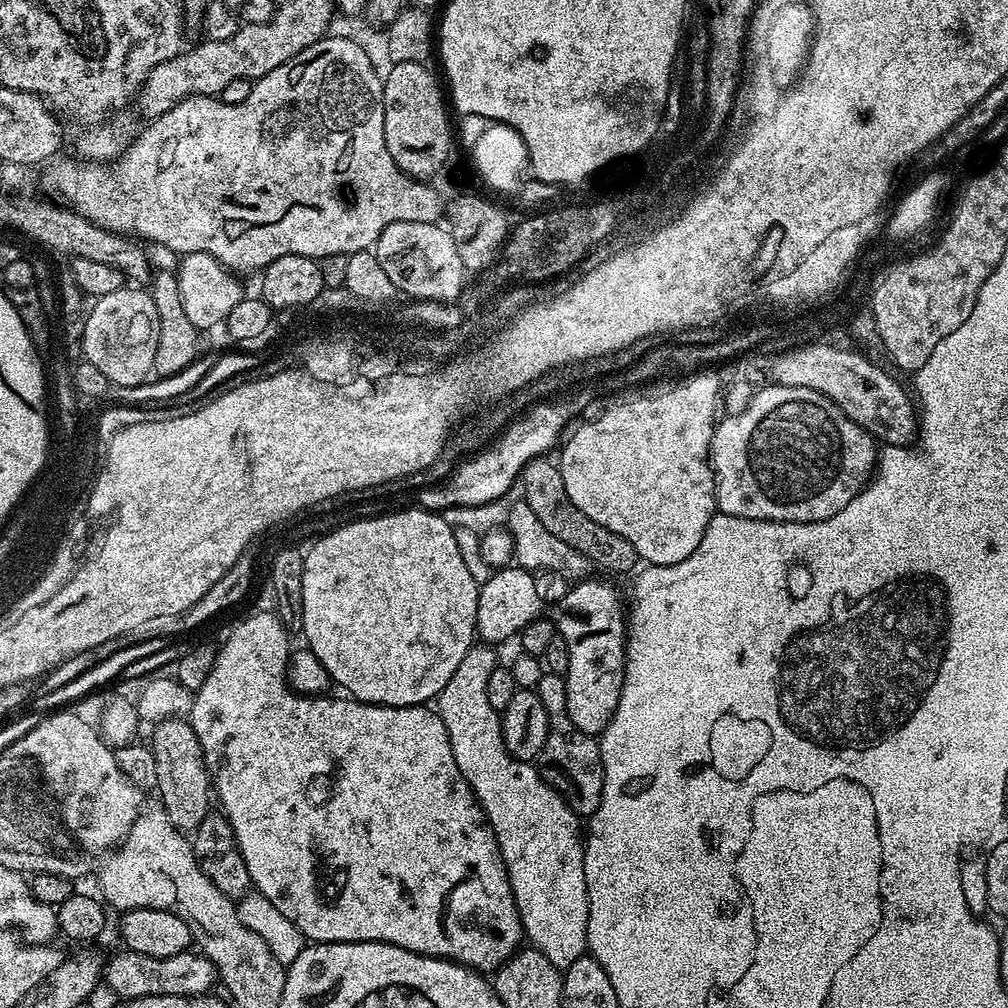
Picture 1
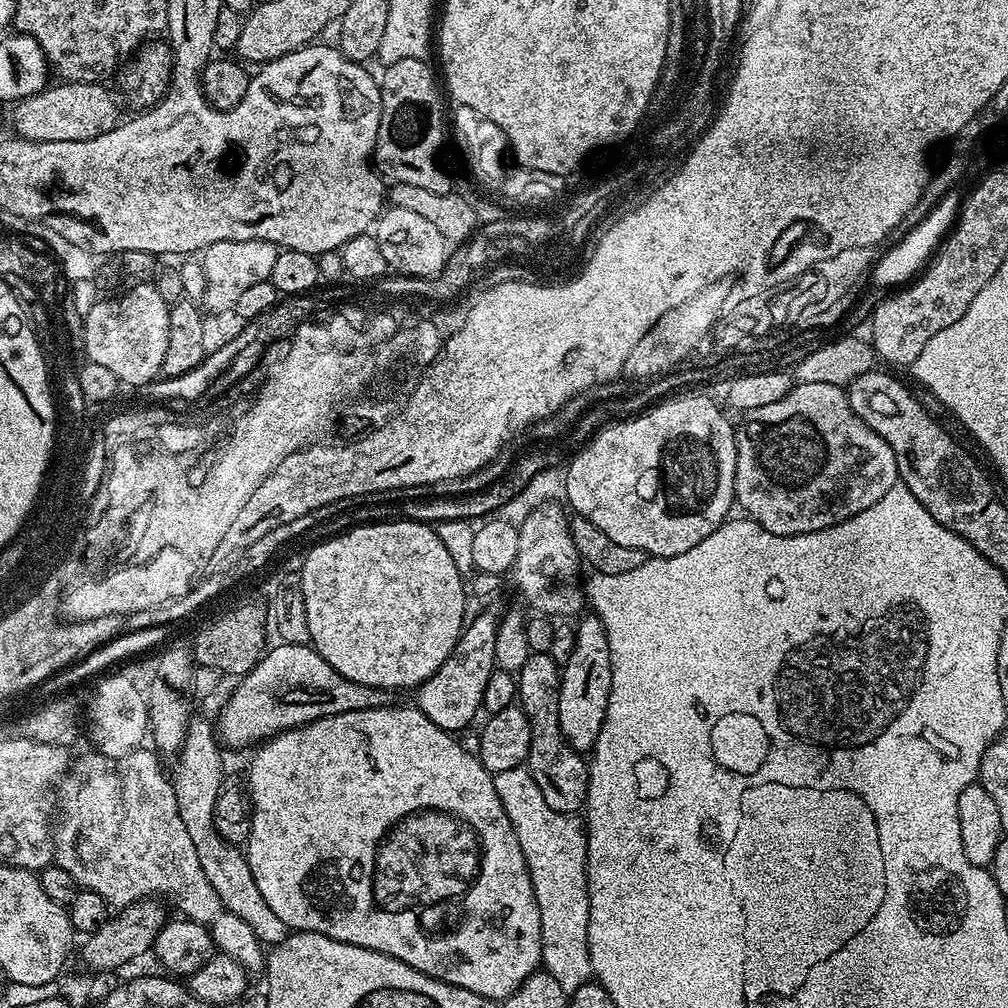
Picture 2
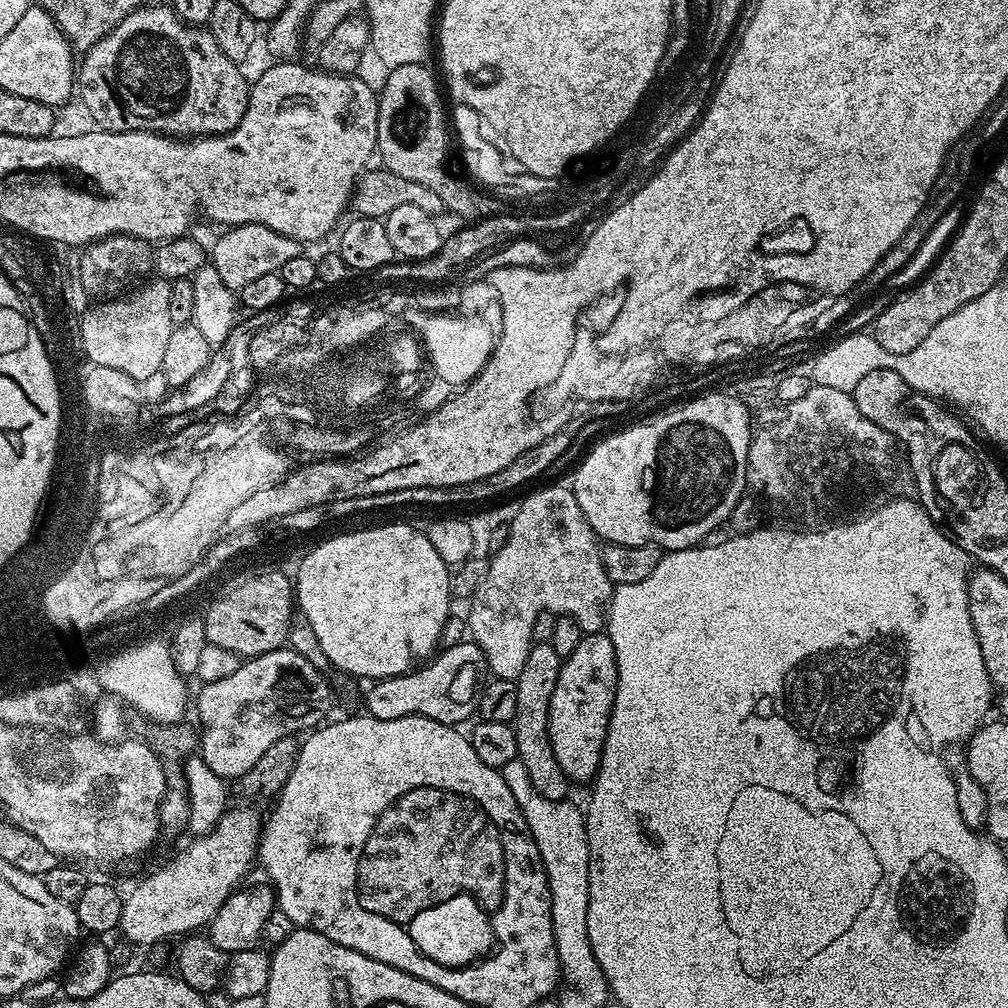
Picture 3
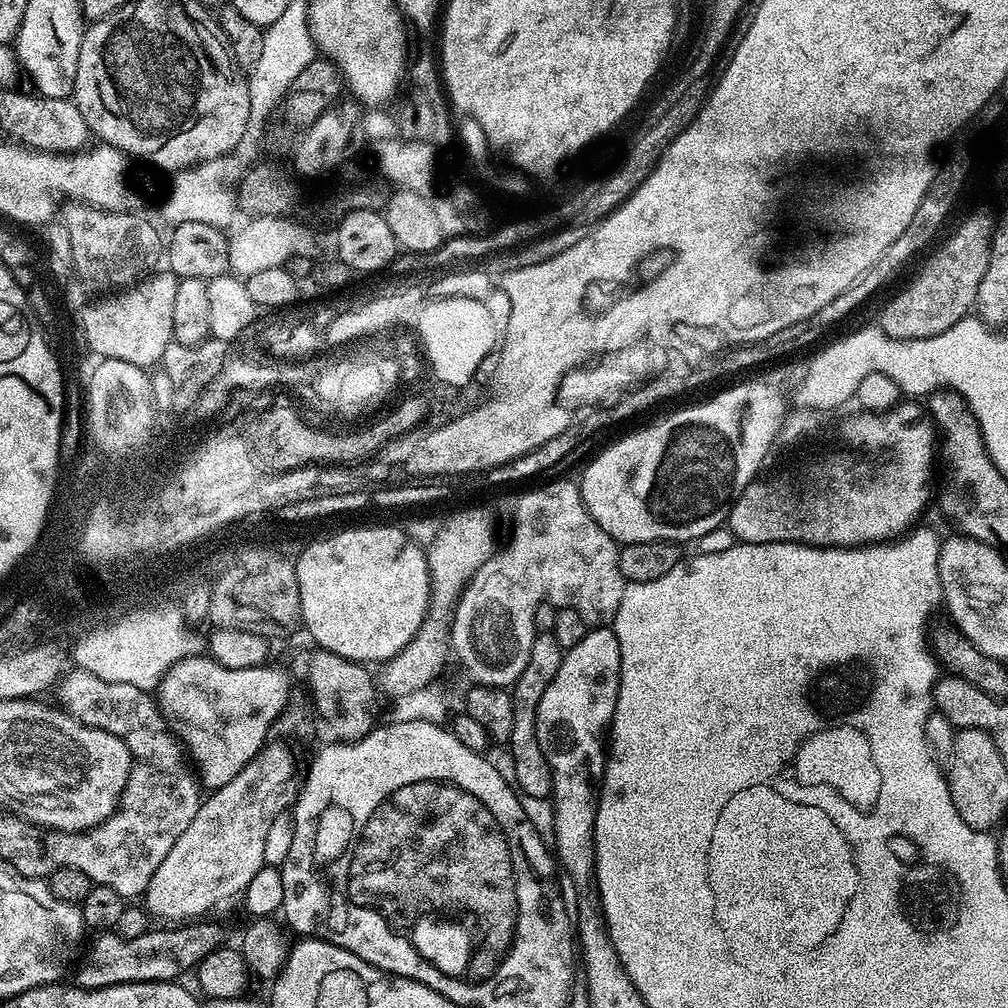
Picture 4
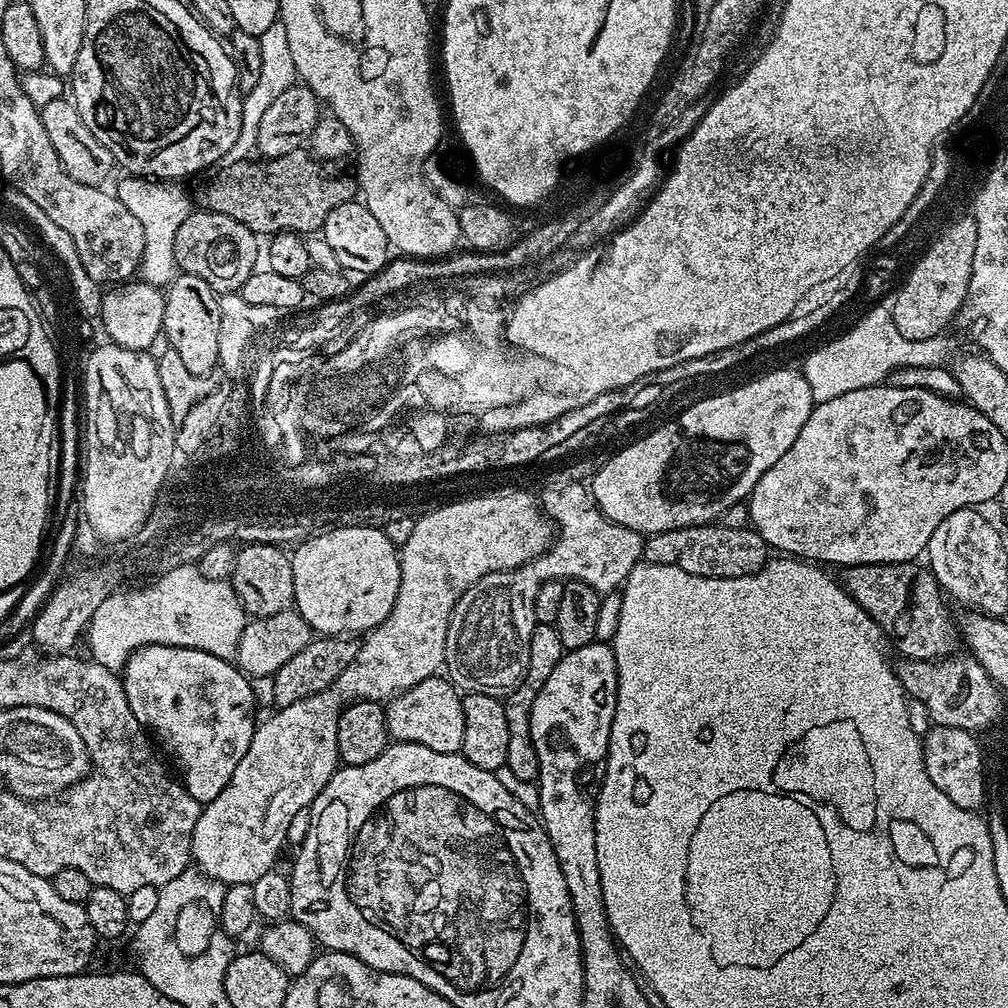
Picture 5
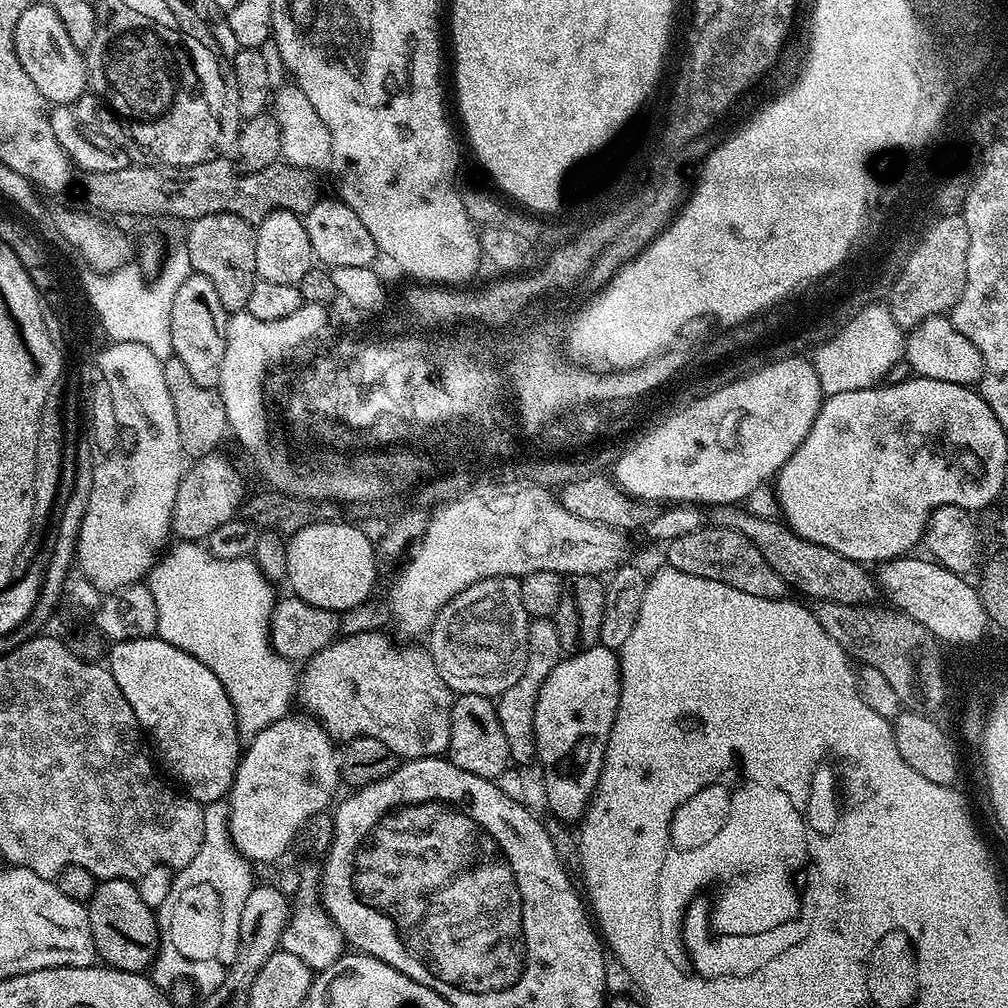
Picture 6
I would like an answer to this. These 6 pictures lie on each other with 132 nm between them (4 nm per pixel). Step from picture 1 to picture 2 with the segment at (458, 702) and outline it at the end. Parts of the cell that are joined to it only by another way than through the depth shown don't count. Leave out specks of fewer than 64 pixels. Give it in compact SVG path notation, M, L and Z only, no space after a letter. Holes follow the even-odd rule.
M521 766L514 770L497 772L495 773L494 779L500 801L506 810L506 814L510 818L510 822L514 826L514 834L518 834L518 844L522 846L522 854L526 858L530 882L534 886L534 898L538 902L538 914L542 918L542 954L540 955L540 958L543 971L548 972L550 978L554 978L554 982L558 982L558 986L562 986L564 992L569 994L574 993L581 988L582 985L589 983L589 981L593 979L590 950L588 949L588 927L590 926L590 898L588 897L588 833L579 815L559 812L558 810L550 810L550 806L546 806L546 798L542 798L542 790L538 790L538 782L534 782L534 778L528 773L527 767Z

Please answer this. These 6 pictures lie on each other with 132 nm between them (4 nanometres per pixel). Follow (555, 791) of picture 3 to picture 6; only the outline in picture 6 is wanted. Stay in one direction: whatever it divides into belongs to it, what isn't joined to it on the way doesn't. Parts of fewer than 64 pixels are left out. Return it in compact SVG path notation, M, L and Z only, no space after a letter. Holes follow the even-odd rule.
M538 616L528 625L528 657L526 658L526 670L510 690L506 690L495 701L496 713L502 722L502 734L506 734L506 746L511 763L516 766L531 765L531 760L537 759L536 755L536 731L534 730L534 710L538 702L538 694L542 690L542 682L558 666L562 658L560 643L558 642L558 630L555 619Z

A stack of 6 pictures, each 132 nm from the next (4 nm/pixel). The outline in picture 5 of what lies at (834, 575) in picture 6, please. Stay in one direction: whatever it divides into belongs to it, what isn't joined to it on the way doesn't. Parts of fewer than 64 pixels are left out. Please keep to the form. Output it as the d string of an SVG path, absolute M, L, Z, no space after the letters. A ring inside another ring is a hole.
M916 562L849 564L843 569L842 586L854 598L854 602L858 602L858 606L862 606L866 614L870 614L870 618L883 630L885 637L896 643L901 657L910 660L943 660L957 651L958 624L954 616L952 620L951 614L948 613L949 601L936 581L935 574L928 566L922 567L920 572L918 565Z

